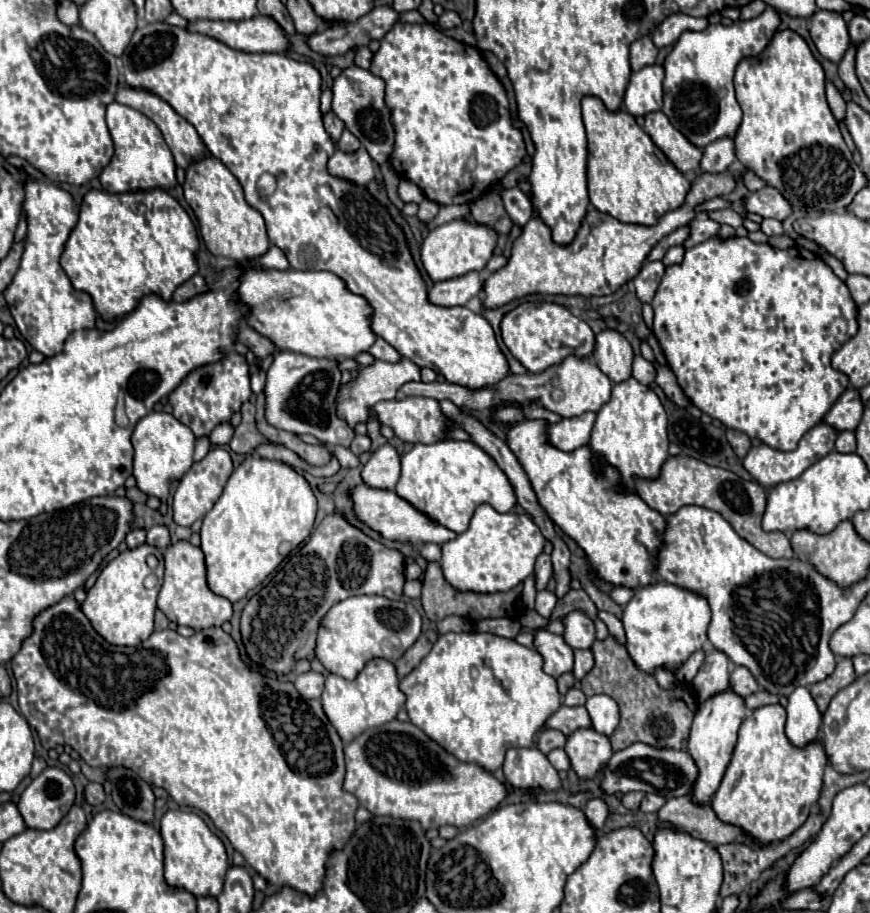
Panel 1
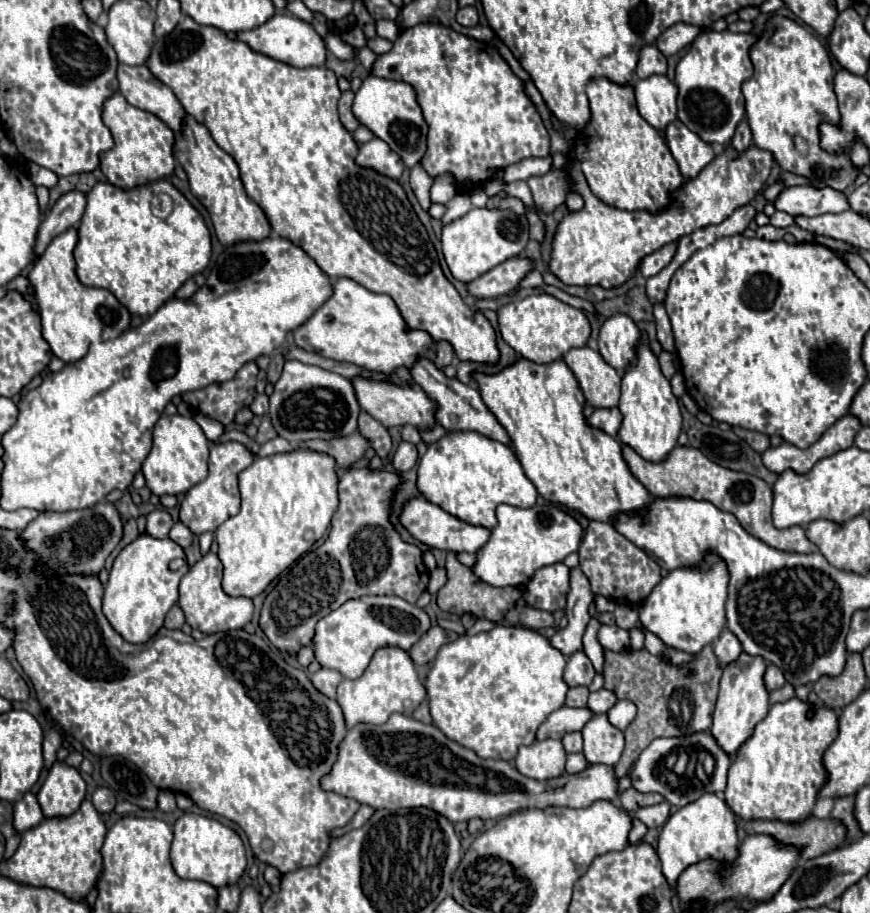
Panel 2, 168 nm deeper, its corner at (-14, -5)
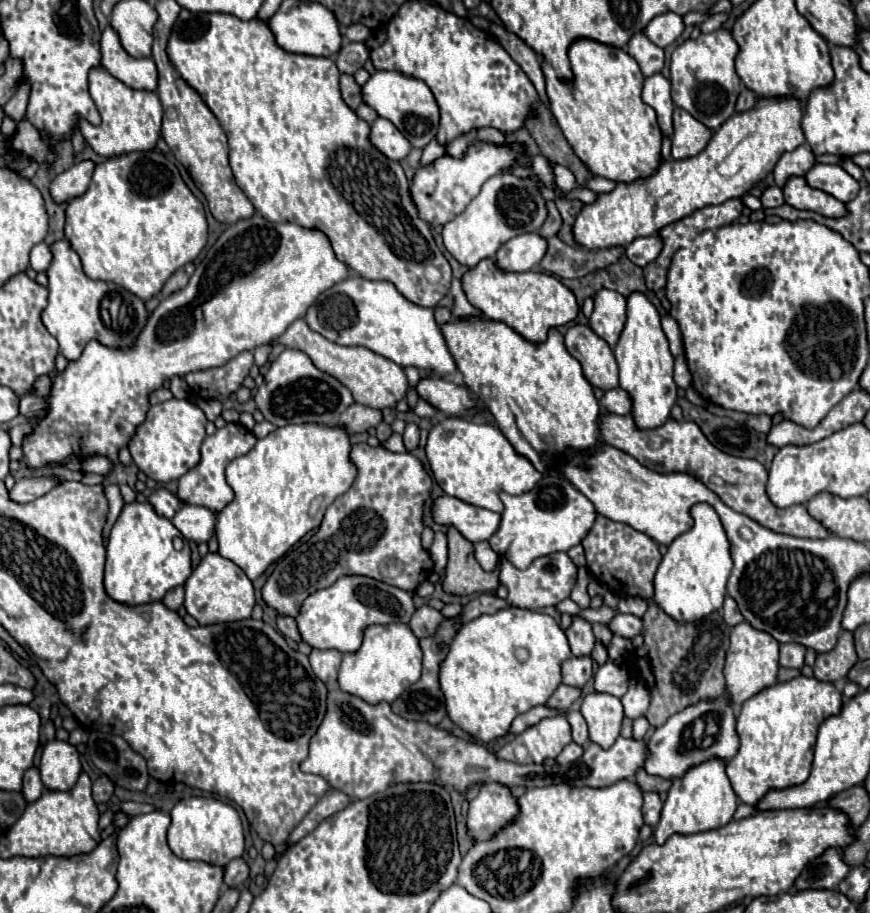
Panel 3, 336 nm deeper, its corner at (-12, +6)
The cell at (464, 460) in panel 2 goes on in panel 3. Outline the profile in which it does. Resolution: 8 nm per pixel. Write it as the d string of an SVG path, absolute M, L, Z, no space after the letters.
M453 416L445 418L443 422L439 422L431 428L425 452L427 452L429 464L431 464L433 476L445 494L455 496L467 504L493 510L493 512L503 512L503 504L499 500L501 490L505 490L507 494L525 494L541 480L541 472L537 472L535 466L525 456L517 454L515 448L511 446L511 442L505 438L505 434L495 424L489 424L489 422L475 424L475 422L469 422L463 418L453 418Z

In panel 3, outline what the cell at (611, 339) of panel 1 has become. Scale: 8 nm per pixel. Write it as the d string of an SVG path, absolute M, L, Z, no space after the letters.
M601 288L593 296L595 308L589 318L589 326L597 336L601 336L611 348L617 344L619 334L625 326L625 296L615 290Z

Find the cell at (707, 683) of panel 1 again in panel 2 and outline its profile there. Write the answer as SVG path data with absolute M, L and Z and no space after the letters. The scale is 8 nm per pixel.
M723 631L723 635L719 635L719 639L713 643L713 653L715 653L715 657L717 657L717 663L719 663L719 667L723 669L723 667L727 667L727 665L731 665L733 661L737 661L739 659L739 655L741 655L741 643L739 643L739 639L735 639L735 635L731 635L731 631Z

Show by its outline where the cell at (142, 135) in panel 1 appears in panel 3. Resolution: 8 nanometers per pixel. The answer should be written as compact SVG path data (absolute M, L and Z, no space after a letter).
M97 66L97 68L91 68L89 72L89 94L101 114L101 124L93 126L85 118L79 118L79 132L99 156L111 158L125 152L151 150L157 144L159 132L161 132L163 108L155 92L129 88L121 80L111 76L103 66Z

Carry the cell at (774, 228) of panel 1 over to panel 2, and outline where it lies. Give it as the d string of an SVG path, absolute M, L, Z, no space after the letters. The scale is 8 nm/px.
M775 211L775 215L771 217L771 225L777 227L777 229L785 229L785 227L791 227L795 225L795 219L787 213L781 213L781 211Z

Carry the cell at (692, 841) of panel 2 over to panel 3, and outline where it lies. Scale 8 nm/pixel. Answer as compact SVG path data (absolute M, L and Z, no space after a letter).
M711 758L697 766L691 766L681 778L675 778L667 800L663 802L661 822L655 828L655 842L663 844L671 834L695 834L725 826L737 808L737 794L725 774L725 760Z

